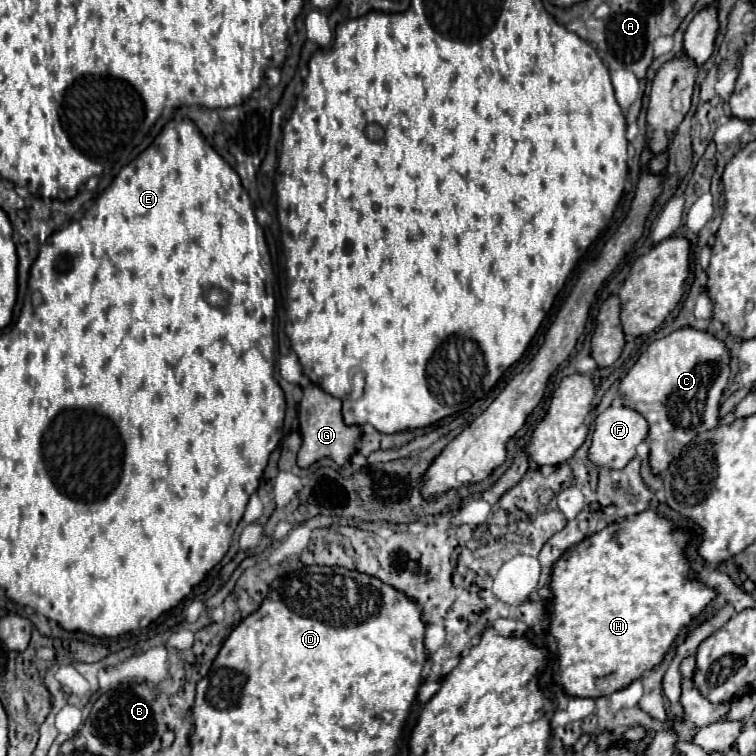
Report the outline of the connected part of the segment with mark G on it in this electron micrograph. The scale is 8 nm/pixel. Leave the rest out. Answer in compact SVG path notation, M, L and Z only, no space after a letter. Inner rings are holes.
M307 384L303 388L303 398L299 402L299 424L301 424L301 436L303 446L297 456L297 464L301 468L311 466L319 458L331 458L339 466L343 466L357 450L357 442L361 438L359 426L347 426L341 418L341 400L321 390L317 384Z

